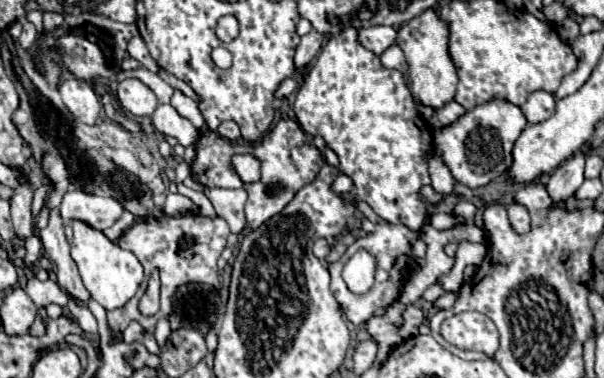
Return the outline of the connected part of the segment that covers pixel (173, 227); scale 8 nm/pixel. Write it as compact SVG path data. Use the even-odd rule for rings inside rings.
M159 213L151 221L145 221L145 223L135 221L133 227L129 227L121 235L119 245L129 249L131 253L135 253L139 257L139 261L143 263L143 269L145 269L145 279L143 279L137 295L123 309L107 313L109 327L113 331L123 331L127 327L127 323L135 319L143 325L143 329L153 331L157 319L169 315L171 297L181 283L211 283L213 287L219 287L221 283L219 283L217 259L227 245L227 235L229 235L229 225L225 223L225 219L203 217L199 213L185 213L185 215L179 215L179 217L169 217L165 213ZM149 249L151 249L151 255L149 255ZM151 259L153 259L153 265L151 265ZM153 267L157 267L159 273L161 273L161 309L153 317L143 317L141 311L139 311L139 299L143 297L143 293L147 289L149 273L151 273Z

